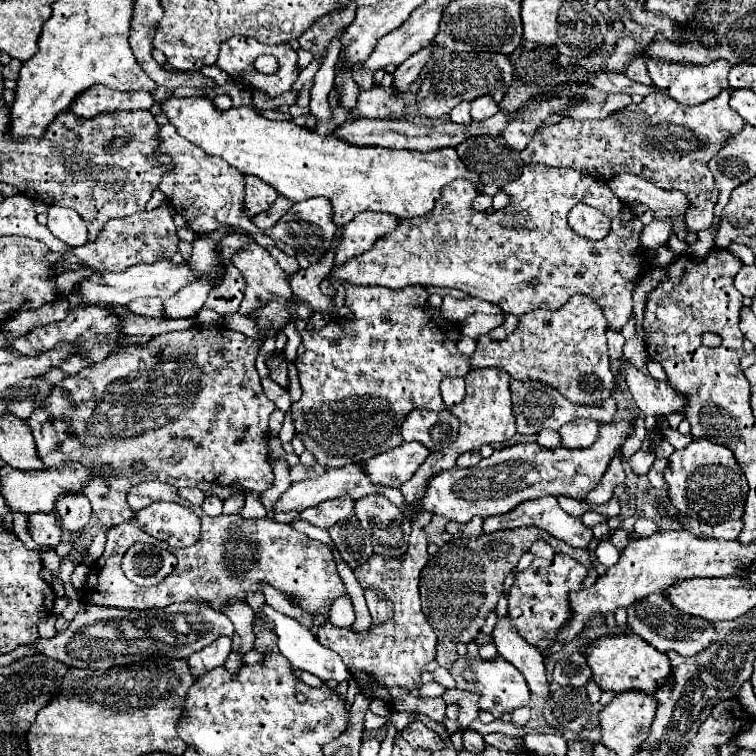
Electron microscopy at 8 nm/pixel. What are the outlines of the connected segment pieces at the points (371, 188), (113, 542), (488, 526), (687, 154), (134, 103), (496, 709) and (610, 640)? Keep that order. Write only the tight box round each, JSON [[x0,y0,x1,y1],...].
[[162,97,484,229],[82,481,346,615],[484,499,592,549],[520,89,744,233],[70,85,154,119],[450,657,530,717],[586,635,672,695]]

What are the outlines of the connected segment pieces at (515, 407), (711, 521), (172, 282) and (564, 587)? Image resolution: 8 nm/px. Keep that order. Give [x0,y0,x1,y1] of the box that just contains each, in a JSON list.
[[510,379,616,435],[664,439,748,527],[76,259,198,305],[508,553,588,655]]

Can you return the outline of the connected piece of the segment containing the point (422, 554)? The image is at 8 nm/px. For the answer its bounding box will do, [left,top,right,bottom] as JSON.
[316,513,446,721]

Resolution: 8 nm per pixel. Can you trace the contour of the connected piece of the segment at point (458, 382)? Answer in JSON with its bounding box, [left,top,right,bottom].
[440,377,466,409]

